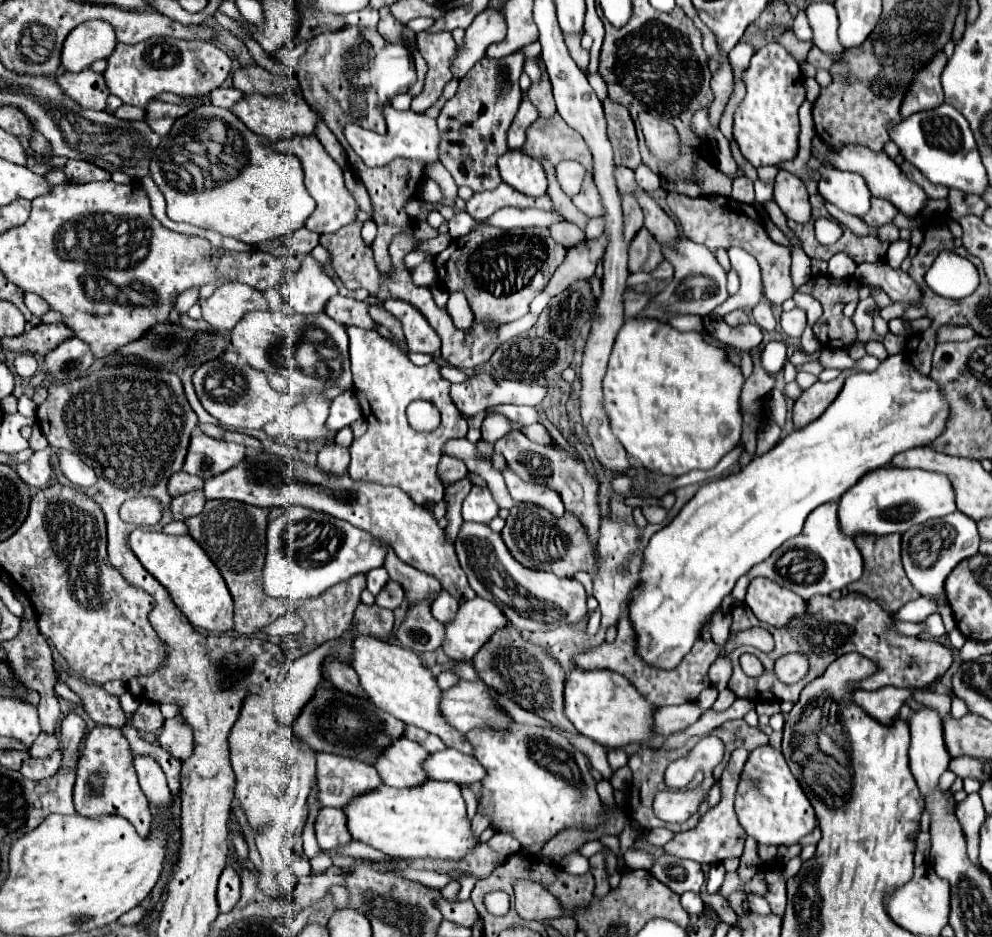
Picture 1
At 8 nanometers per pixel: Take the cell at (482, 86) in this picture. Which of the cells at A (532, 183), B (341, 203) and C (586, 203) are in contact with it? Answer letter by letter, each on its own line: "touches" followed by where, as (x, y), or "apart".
A: touches (497, 164)
B: apart
C: apart

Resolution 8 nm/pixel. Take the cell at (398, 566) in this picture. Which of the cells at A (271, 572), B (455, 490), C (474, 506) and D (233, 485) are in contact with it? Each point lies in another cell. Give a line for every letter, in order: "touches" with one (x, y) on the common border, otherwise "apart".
A: touches (385, 556)
B: apart
C: apart
D: touches (416, 567)

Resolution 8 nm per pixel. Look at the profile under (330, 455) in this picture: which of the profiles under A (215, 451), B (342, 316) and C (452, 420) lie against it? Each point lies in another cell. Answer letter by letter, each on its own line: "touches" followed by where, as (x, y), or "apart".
A: apart
B: apart
C: touches (349, 461)

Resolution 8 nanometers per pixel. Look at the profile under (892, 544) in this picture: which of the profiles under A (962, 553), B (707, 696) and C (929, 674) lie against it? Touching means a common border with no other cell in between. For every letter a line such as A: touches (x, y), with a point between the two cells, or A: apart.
A: touches (905, 570)
B: apart
C: touches (865, 595)

